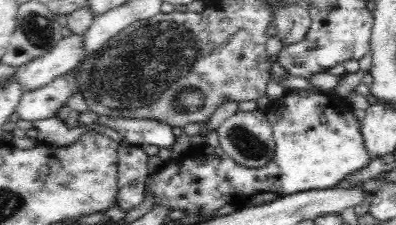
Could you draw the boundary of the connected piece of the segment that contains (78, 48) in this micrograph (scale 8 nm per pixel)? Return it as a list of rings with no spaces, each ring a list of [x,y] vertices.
[[[67,32],[51,51],[17,68],[17,80],[24,91],[42,89],[48,83],[63,79],[84,55],[83,35]]]

